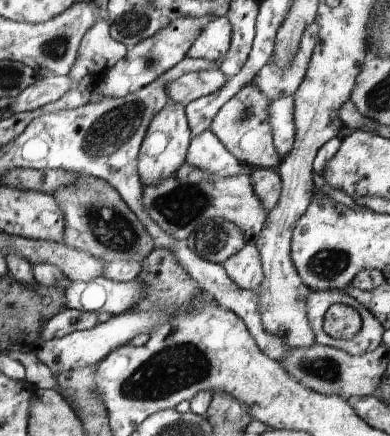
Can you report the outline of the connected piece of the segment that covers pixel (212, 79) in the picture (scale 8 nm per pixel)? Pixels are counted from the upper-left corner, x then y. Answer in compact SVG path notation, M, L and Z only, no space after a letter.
M218 67L186 73L167 85L168 100L188 104L197 98L216 92L230 78Z

